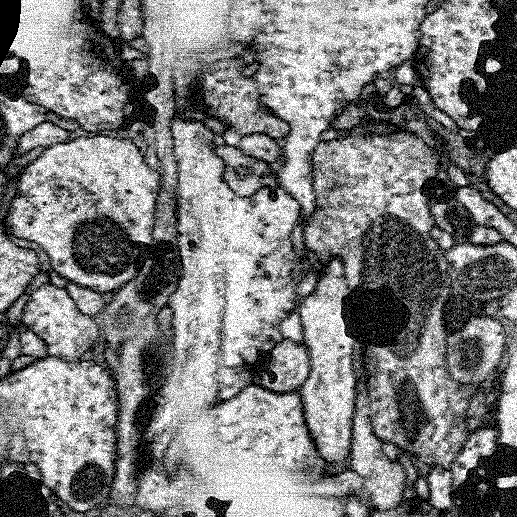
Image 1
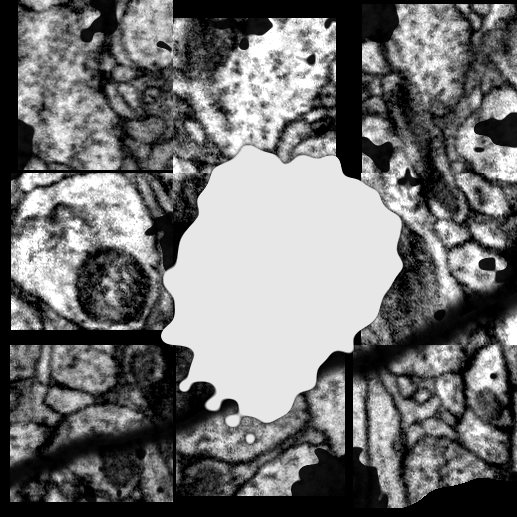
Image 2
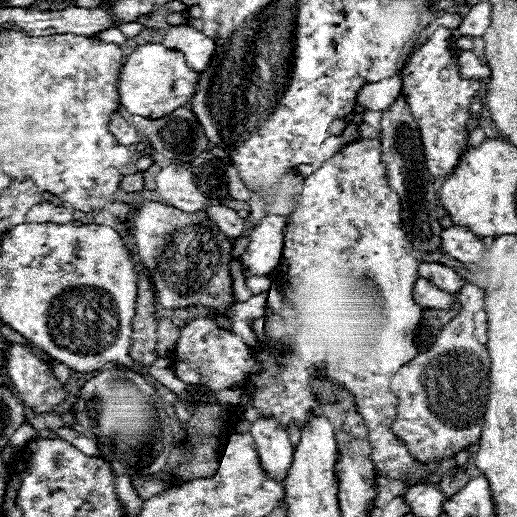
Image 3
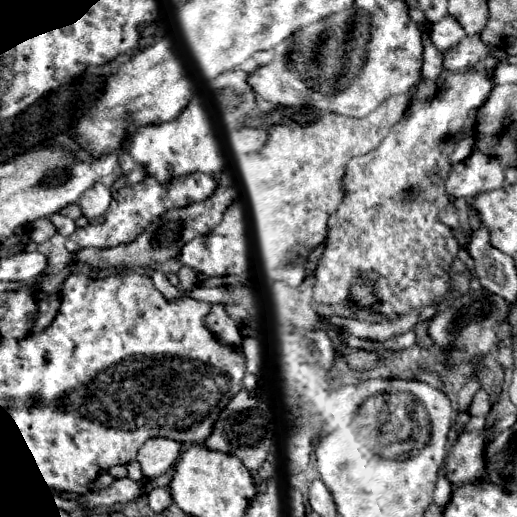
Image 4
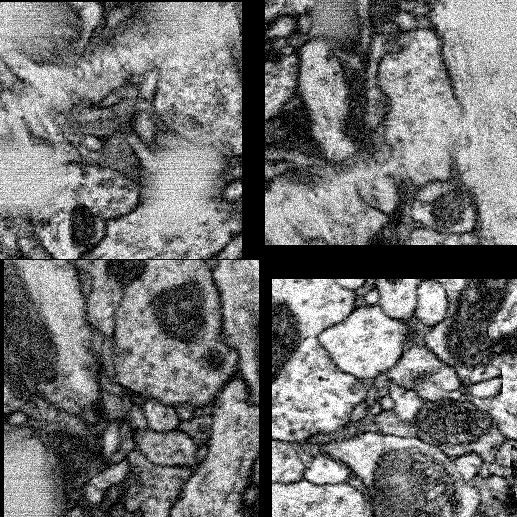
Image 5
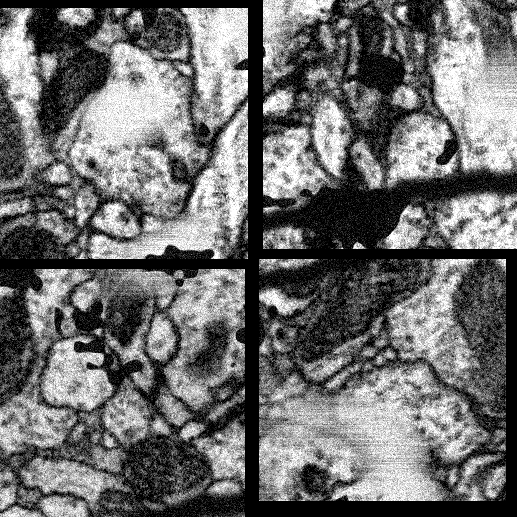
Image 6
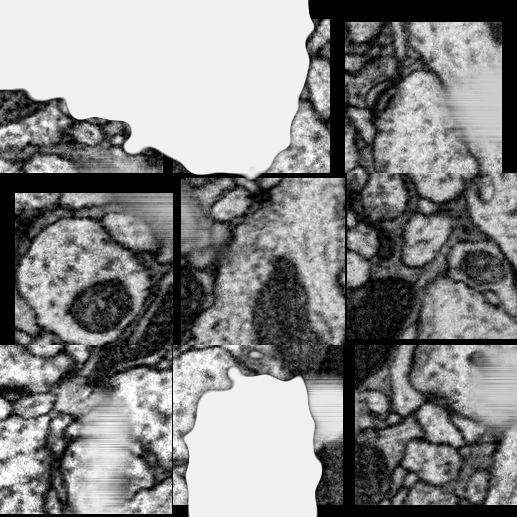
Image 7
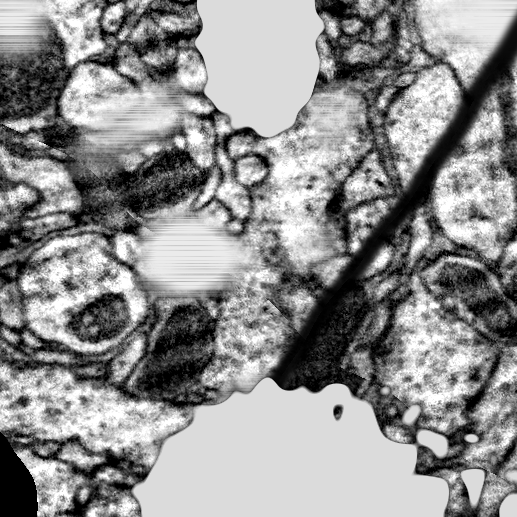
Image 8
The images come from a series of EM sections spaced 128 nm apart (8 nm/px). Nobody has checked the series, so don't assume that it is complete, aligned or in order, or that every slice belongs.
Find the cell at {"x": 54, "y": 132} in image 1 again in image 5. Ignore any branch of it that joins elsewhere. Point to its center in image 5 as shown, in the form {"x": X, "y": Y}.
{"x": 327, "y": 471}

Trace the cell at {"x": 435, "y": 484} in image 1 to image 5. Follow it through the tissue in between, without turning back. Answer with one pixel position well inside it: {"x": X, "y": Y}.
{"x": 160, "y": 417}

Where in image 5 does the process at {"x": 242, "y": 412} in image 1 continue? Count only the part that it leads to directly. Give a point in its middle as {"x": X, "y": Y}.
{"x": 161, "y": 243}

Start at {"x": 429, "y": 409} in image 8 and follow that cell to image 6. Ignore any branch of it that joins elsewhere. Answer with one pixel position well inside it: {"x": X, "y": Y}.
{"x": 138, "y": 143}

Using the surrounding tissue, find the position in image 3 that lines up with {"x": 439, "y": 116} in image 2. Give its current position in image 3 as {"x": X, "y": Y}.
{"x": 439, "y": 166}

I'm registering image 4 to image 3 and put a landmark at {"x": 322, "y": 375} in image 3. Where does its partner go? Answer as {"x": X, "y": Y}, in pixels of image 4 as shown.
{"x": 377, "y": 176}

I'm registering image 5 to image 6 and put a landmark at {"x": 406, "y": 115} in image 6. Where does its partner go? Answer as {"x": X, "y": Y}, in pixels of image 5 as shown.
{"x": 389, "y": 22}

